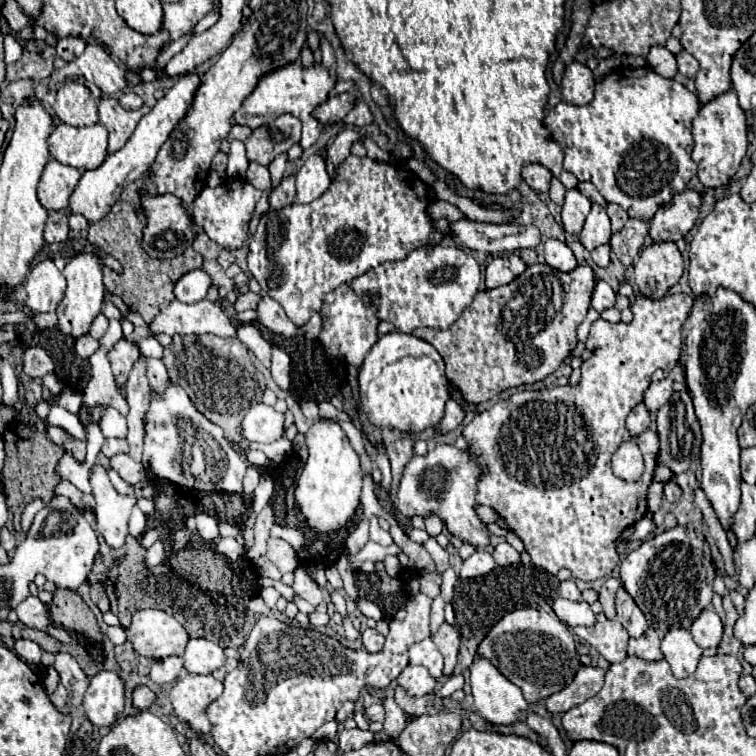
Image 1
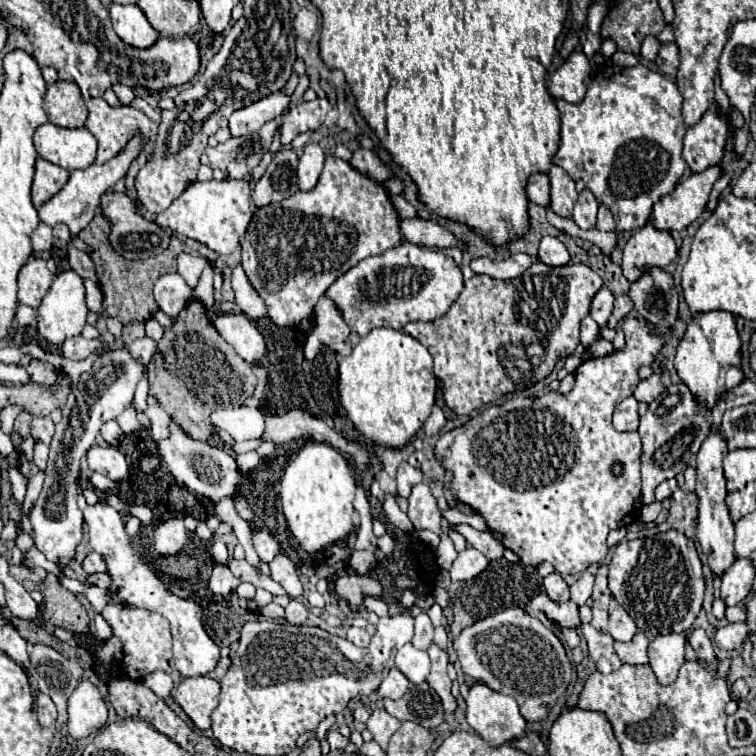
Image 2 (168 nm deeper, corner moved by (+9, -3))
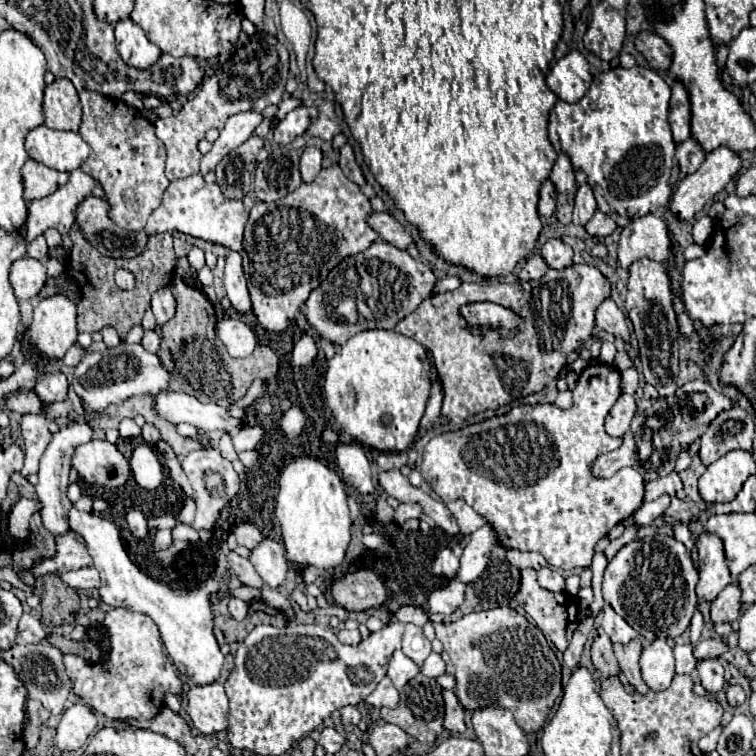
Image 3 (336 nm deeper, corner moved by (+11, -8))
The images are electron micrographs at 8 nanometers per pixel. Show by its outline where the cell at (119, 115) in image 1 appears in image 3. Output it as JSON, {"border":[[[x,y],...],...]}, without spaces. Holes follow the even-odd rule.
{"border":[[[82,90],[80,92],[80,102],[82,102],[82,126],[80,126],[80,136],[90,144],[92,154],[84,160],[80,166],[86,174],[90,174],[104,190],[104,200],[108,202],[110,210],[108,216],[110,220],[124,228],[124,230],[144,230],[148,216],[160,206],[162,194],[168,188],[168,178],[164,174],[164,160],[166,160],[166,148],[158,140],[154,132],[154,124],[136,108],[130,108],[122,100],[108,98],[100,92],[94,90]]]}

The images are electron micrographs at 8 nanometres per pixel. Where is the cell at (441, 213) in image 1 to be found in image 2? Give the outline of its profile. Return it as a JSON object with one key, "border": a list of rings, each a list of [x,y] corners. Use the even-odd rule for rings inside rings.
{"border":[[[392,195],[390,197],[392,199],[392,203],[394,203],[394,209],[398,211],[398,215],[402,217],[402,219],[410,219],[410,217],[416,217],[418,215],[418,211],[416,211],[416,207],[414,205],[410,205],[402,195]]]}

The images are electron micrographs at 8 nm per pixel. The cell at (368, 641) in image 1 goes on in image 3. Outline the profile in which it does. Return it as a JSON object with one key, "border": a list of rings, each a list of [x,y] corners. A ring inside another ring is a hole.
{"border":[[[346,628],[338,630],[338,632],[336,632],[336,636],[338,636],[338,640],[340,640],[342,644],[352,644],[352,646],[356,646],[356,644],[362,640],[358,630],[346,630]]]}

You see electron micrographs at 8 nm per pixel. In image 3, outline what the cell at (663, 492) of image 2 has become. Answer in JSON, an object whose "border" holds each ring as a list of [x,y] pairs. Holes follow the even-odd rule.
{"border":[[[672,472],[666,477],[654,480],[654,482],[646,482],[646,496],[644,496],[644,500],[656,500],[658,496],[663,494],[675,496],[682,486],[683,484],[678,473]]]}

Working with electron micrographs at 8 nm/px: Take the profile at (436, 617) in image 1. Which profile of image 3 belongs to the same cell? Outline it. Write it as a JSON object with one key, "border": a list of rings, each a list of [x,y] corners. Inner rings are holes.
{"border":[[[406,624],[404,628],[404,636],[402,636],[402,652],[414,660],[418,666],[422,666],[422,662],[426,660],[426,656],[430,654],[430,642],[424,638],[422,628],[414,626],[414,624]]]}

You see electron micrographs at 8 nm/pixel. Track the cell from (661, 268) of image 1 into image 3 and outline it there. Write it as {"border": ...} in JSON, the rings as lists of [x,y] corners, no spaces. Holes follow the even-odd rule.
{"border":[[[646,214],[622,228],[618,260],[624,270],[628,270],[634,260],[640,260],[640,256],[666,264],[670,260],[670,246],[666,222],[656,214]]]}

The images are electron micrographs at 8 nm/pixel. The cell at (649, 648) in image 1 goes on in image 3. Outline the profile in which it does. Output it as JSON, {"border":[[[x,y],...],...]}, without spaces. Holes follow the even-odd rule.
{"border":[[[632,640],[628,644],[614,644],[614,654],[616,654],[616,660],[620,664],[620,670],[624,672],[624,676],[628,678],[628,682],[636,688],[638,694],[648,694],[648,686],[642,682],[642,676],[640,676],[640,666],[638,666],[638,660],[640,660],[640,652],[642,652],[642,646],[640,646],[640,640]]]}

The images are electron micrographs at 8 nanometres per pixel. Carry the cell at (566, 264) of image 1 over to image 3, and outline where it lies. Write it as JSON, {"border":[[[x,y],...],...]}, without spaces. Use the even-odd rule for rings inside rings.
{"border":[[[558,238],[548,240],[540,248],[540,254],[550,268],[568,268],[572,264],[572,248]]]}

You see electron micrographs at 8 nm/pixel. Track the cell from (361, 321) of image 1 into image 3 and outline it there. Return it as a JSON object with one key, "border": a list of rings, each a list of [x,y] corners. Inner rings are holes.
{"border":[[[304,334],[292,350],[292,365],[293,366],[307,366],[313,363],[313,360],[317,356],[316,344],[312,340],[312,336]]]}

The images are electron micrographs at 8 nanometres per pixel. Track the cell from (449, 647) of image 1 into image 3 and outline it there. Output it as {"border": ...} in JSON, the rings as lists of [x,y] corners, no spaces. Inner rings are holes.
{"border":[[[444,690],[442,694],[444,694],[444,702],[446,702],[444,728],[450,730],[452,734],[462,734],[466,730],[466,712],[452,690]]]}

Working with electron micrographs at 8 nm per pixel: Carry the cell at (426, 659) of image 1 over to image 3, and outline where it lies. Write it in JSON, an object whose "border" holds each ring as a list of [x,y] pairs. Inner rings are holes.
{"border":[[[396,650],[388,662],[388,678],[394,682],[394,686],[398,690],[404,688],[404,684],[408,684],[408,680],[412,680],[416,674],[420,672],[420,668],[408,658],[404,656],[402,650]]]}

